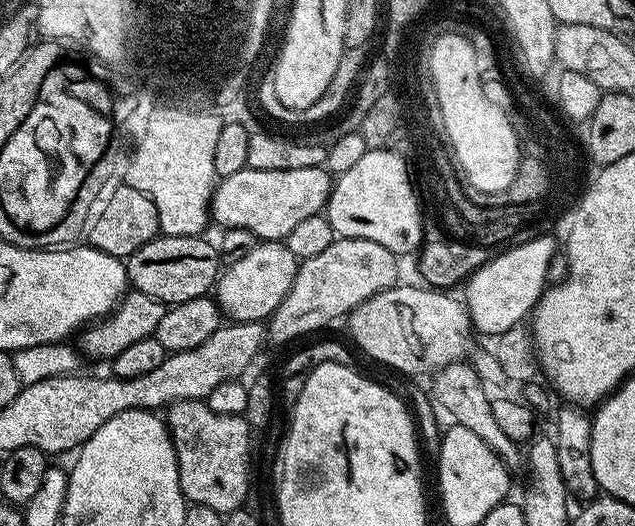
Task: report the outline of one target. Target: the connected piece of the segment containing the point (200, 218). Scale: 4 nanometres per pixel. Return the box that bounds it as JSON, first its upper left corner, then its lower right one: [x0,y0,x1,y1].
[126,106,222,236]

